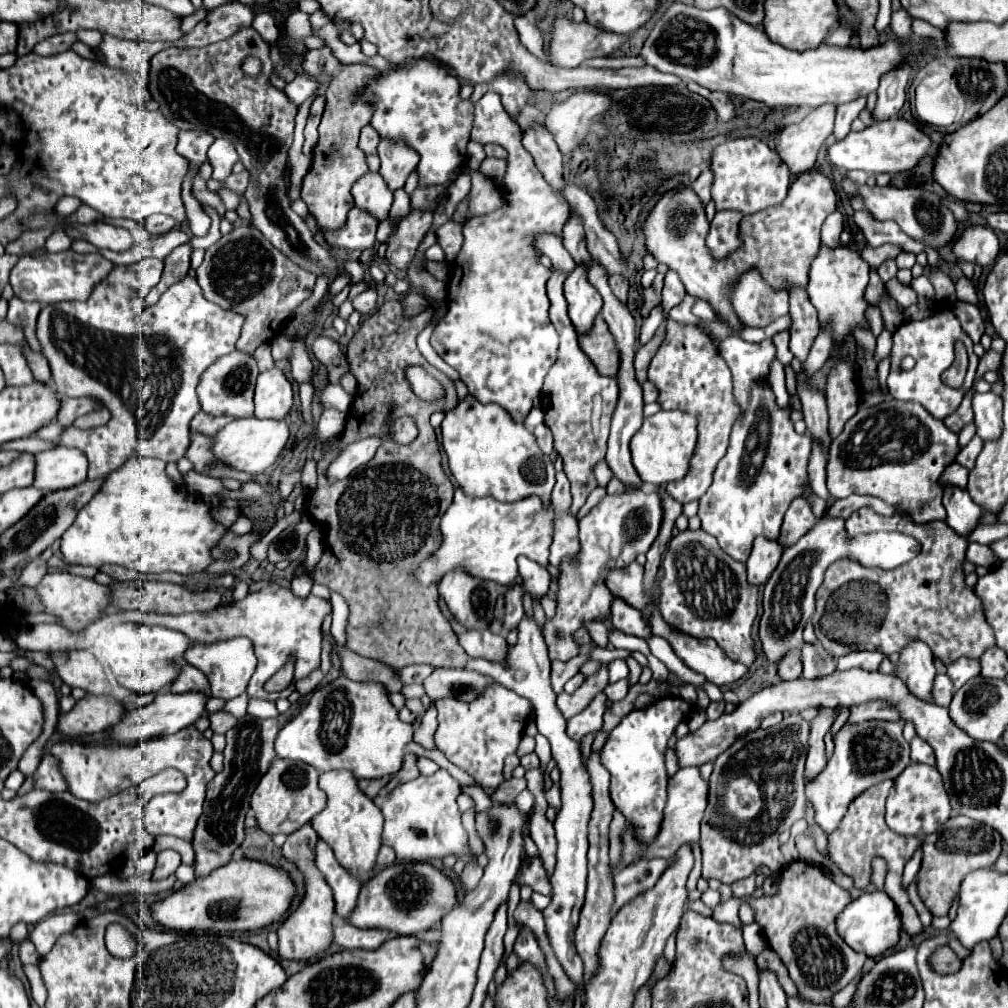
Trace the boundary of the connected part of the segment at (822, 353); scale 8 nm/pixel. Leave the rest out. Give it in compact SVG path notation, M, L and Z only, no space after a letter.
M821 331L811 347L811 353L807 357L807 361L803 363L805 365L805 373L809 373L809 379L815 377L815 373L825 365L825 361L829 359L829 349L833 347L833 341L831 341L831 335Z

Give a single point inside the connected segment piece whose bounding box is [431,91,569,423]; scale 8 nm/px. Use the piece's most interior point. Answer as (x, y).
(496, 334)

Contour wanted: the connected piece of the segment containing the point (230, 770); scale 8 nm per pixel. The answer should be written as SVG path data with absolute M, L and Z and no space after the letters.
M243 717L233 729L225 733L227 737L227 747L223 751L225 767L207 785L207 799L203 805L203 815L201 815L201 821L197 823L195 837L193 837L197 877L205 877L213 869L223 867L231 859L231 853L243 843L243 837L245 837L243 819L249 809L251 791L255 791L259 779L267 773L271 761L275 759L273 741L277 737L277 731L279 731L277 719Z

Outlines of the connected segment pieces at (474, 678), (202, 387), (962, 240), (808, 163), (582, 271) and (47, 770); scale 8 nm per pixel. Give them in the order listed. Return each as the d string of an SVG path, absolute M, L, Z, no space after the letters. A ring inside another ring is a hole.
M437 669L433 675L425 679L425 693L431 701L441 697L457 697L461 701L473 701L483 691L485 685L493 685L495 681L467 669Z
M233 351L221 359L217 359L203 375L197 387L201 409L209 415L229 415L235 419L253 415L253 389L257 379L257 363L251 355Z
M965 227L961 237L953 243L953 253L959 259L985 267L997 259L999 241L989 227Z
M821 105L797 123L785 125L775 139L775 151L793 175L813 169L815 155L833 133L835 105Z
M577 265L565 279L565 299L569 303L569 317L577 333L587 333L601 311L601 295L587 279L587 267Z
M51 753L43 755L37 771L33 773L33 789L45 789L51 793L67 791L65 777L61 777L61 769L57 765L57 759Z

